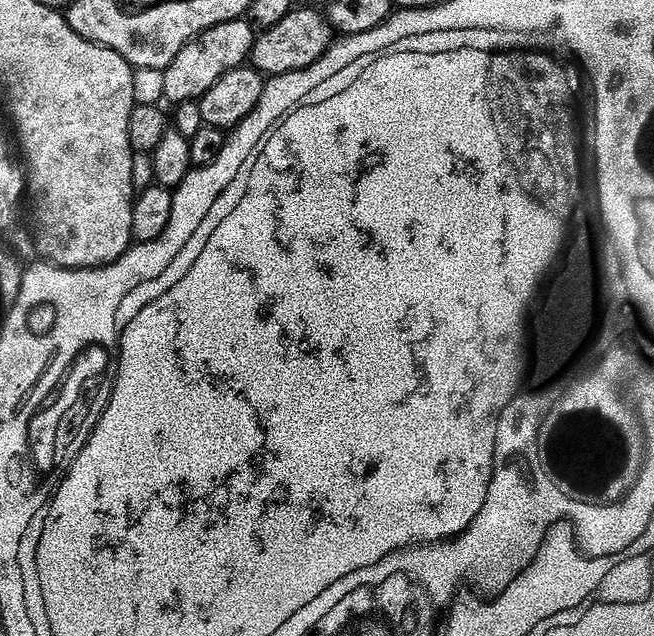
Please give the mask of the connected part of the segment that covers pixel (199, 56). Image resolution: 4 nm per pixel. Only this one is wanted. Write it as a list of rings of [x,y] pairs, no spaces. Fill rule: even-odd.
[[[245,19],[232,20],[211,28],[180,51],[175,62],[164,72],[164,97],[173,104],[189,103],[198,100],[225,75],[236,67],[241,67],[251,55],[256,32]]]

